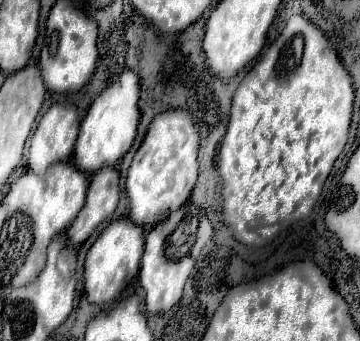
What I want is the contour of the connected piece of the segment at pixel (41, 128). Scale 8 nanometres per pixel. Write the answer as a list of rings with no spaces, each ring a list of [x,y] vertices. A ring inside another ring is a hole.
[[[54,104],[42,116],[30,144],[28,168],[34,174],[44,174],[52,164],[70,160],[78,136],[80,118],[74,106]]]

